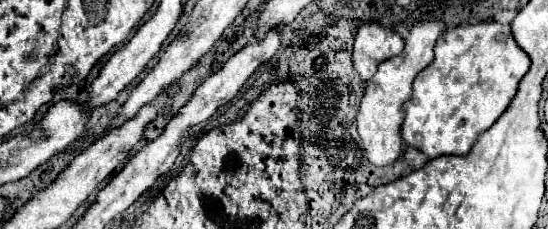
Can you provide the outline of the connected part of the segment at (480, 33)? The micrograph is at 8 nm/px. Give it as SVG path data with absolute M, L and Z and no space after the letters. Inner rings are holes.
M478 22L468 26L448 28L436 42L434 62L414 78L412 96L404 106L404 122L400 126L404 146L424 152L428 158L442 154L466 154L476 142L476 136L490 128L500 114L508 108L516 94L516 86L522 74L530 68L530 58L512 38L510 24L500 22Z

